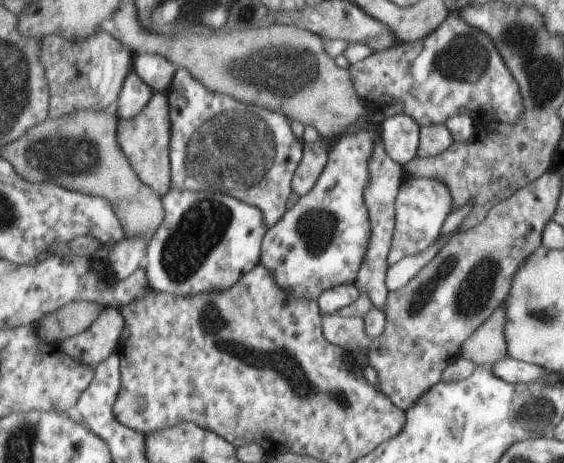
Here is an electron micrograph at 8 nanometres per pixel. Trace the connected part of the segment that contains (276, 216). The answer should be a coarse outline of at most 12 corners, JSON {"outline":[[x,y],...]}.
{"outline":[[168,94],[173,189],[225,192],[276,226],[306,139],[294,119],[214,95]]}

